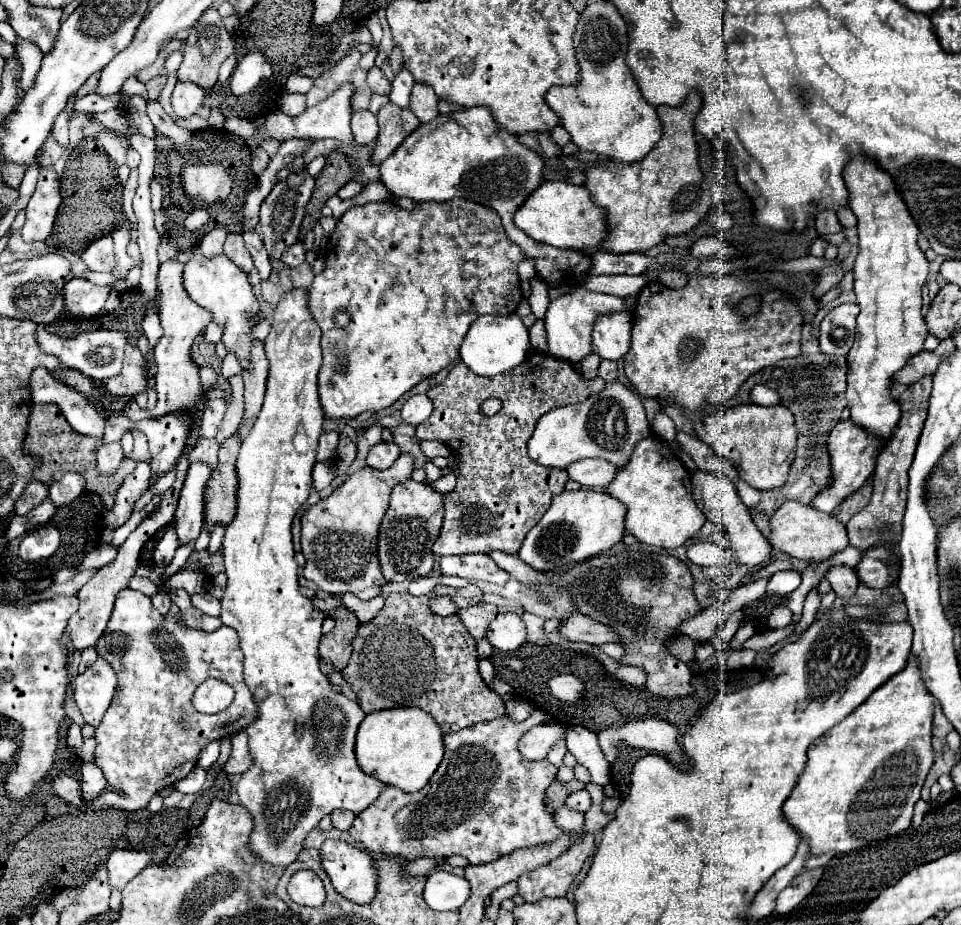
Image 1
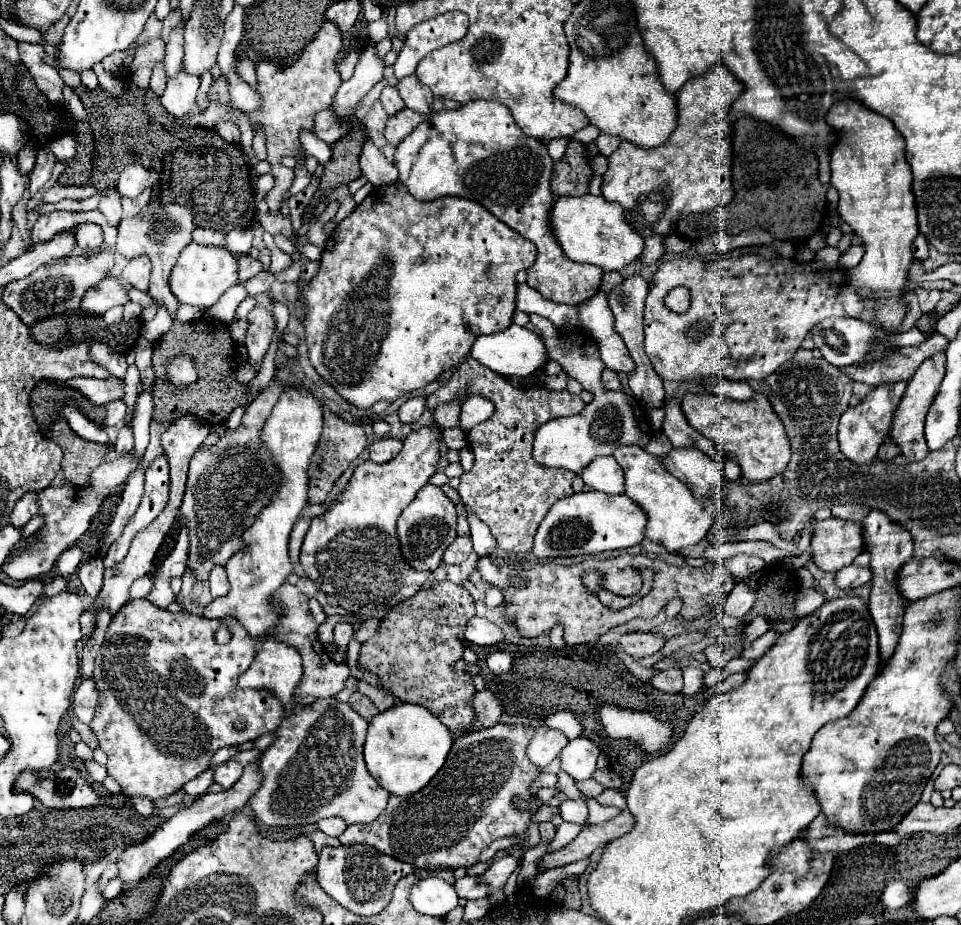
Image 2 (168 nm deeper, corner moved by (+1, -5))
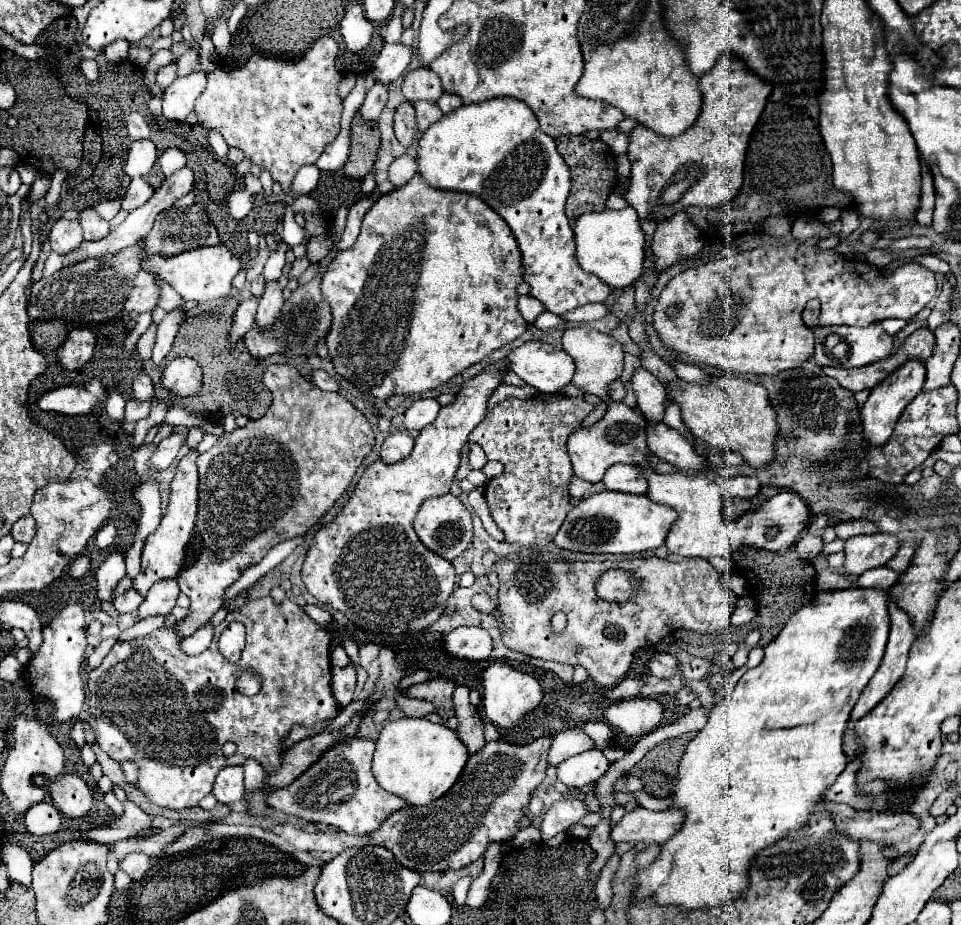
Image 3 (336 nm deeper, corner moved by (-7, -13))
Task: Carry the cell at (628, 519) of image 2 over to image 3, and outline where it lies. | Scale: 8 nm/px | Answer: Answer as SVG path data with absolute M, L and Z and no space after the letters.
M605 489L583 499L569 511L561 531L555 535L555 543L557 547L581 553L641 553L661 547L675 521L677 513L671 511L671 507L651 501L647 495L629 495Z

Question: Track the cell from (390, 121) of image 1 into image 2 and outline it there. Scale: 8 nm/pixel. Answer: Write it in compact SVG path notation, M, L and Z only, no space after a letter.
M403 109L403 111L399 111L397 115L393 115L393 117L387 119L385 139L387 139L393 147L397 147L421 121L423 121L423 115L411 111L411 109Z

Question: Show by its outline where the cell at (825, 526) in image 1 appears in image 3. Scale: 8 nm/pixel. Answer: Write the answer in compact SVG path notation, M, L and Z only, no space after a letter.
M857 535L845 541L845 569L851 575L861 575L867 569L887 565L899 551L901 541L895 535Z

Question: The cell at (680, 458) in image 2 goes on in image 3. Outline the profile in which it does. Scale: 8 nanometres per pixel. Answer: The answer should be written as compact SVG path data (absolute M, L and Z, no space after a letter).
M647 423L647 445L651 453L655 453L659 459L673 463L679 471L699 471L707 469L707 463L703 457L699 457L691 443L677 433L675 429L661 423Z

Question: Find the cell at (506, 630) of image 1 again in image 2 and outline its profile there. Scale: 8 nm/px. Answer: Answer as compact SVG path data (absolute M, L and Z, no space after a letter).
M473 617L467 623L465 629L465 639L471 641L473 645L481 645L481 647L489 647L489 645L499 645L505 641L505 633L501 627L497 627L495 623L483 619L483 617Z

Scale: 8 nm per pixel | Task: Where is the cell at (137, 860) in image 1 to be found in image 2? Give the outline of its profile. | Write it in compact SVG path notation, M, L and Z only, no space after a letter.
M255 763L247 765L241 779L227 791L221 791L221 793L205 793L201 799L193 801L189 807L183 807L179 809L169 821L165 821L147 841L139 843L139 845L131 845L123 851L123 855L117 859L117 867L119 867L119 875L117 879L125 885L137 885L143 877L149 875L149 871L159 865L163 859L167 859L175 849L179 849L183 843L187 843L187 839L197 833L199 829L203 829L205 825L209 825L211 821L217 821L217 819L223 819L227 813L231 811L237 811L241 809L247 799L253 795L255 787L259 787L259 773L255 771Z

